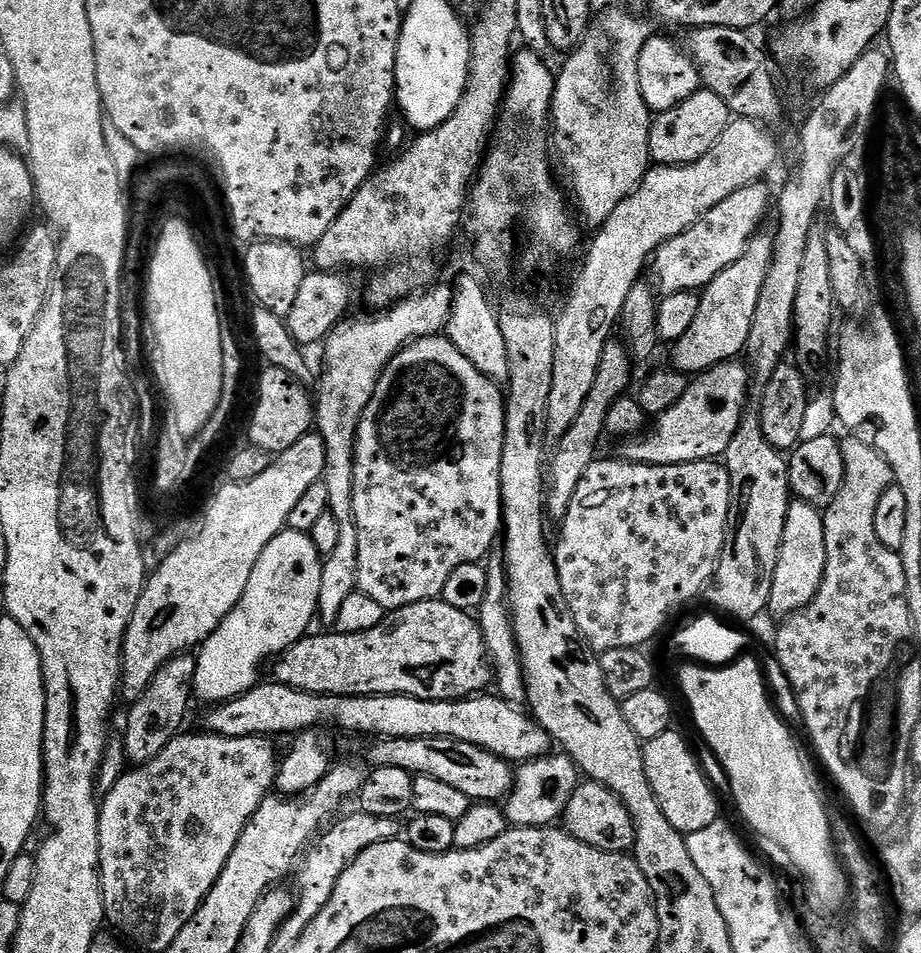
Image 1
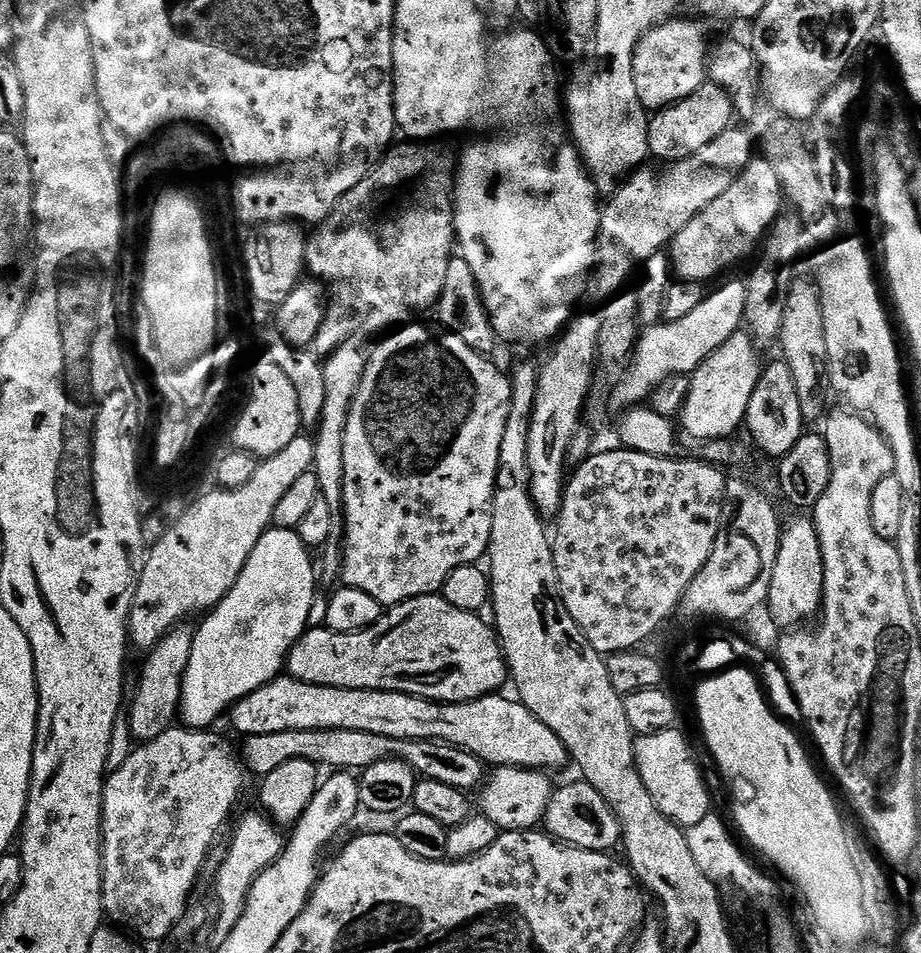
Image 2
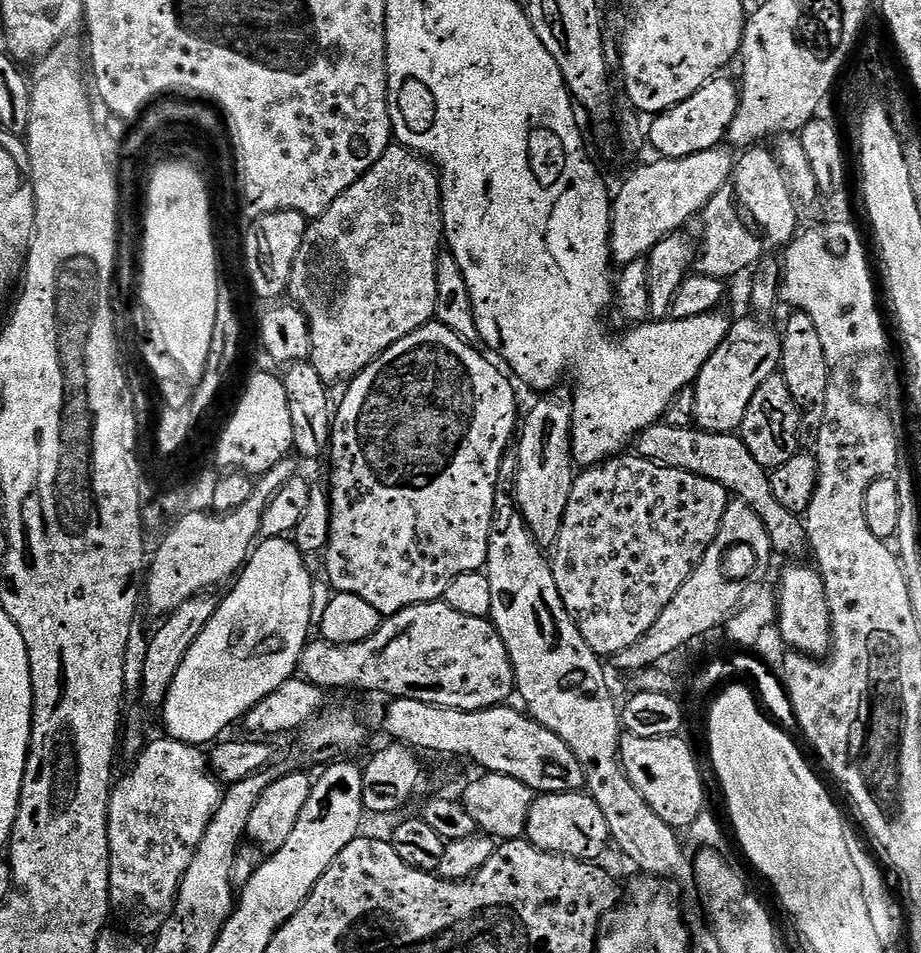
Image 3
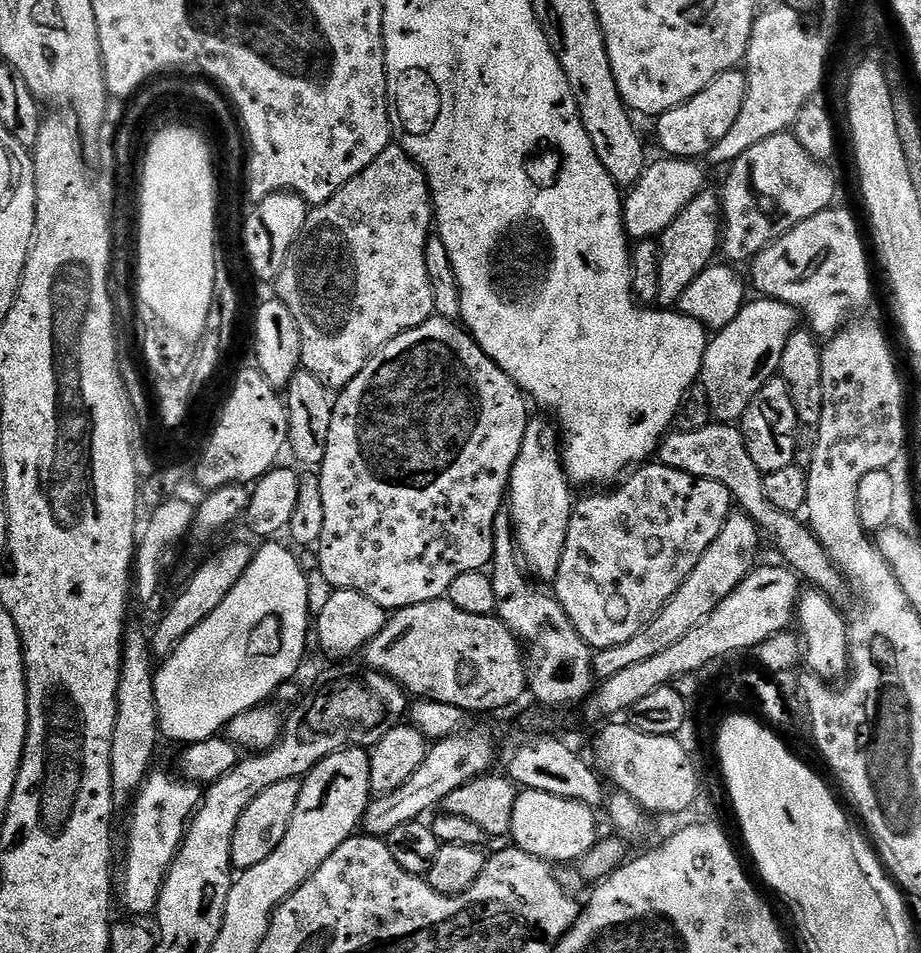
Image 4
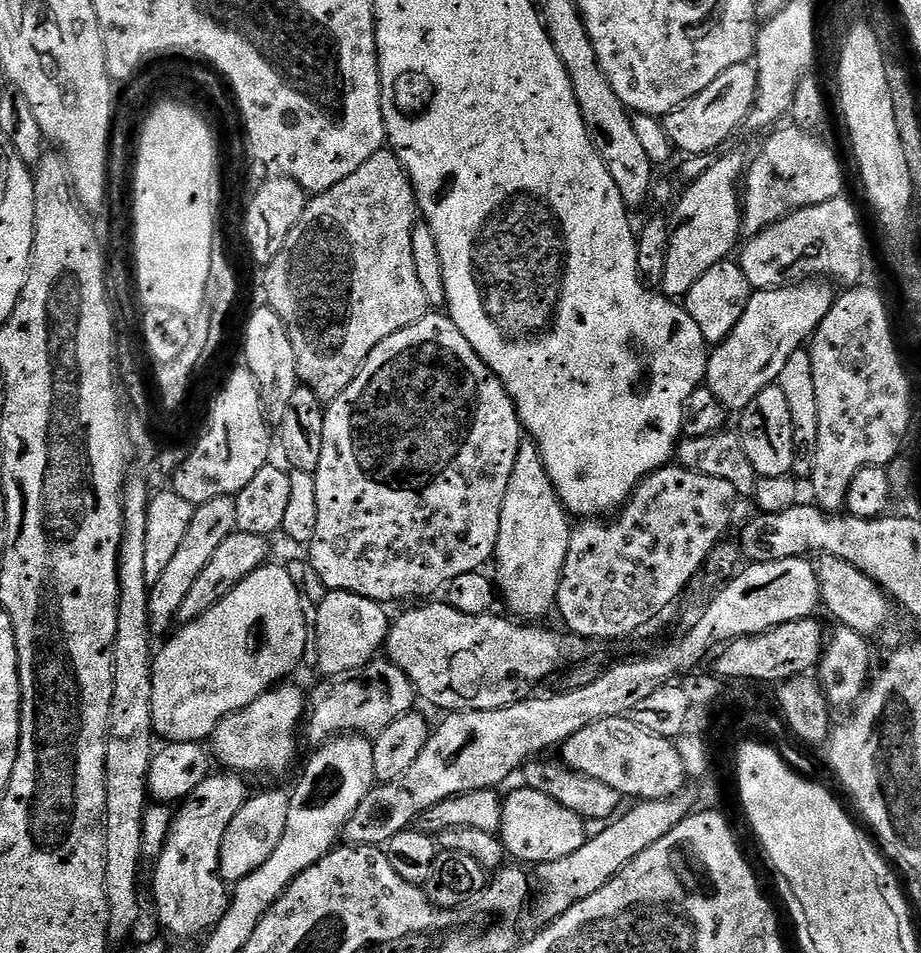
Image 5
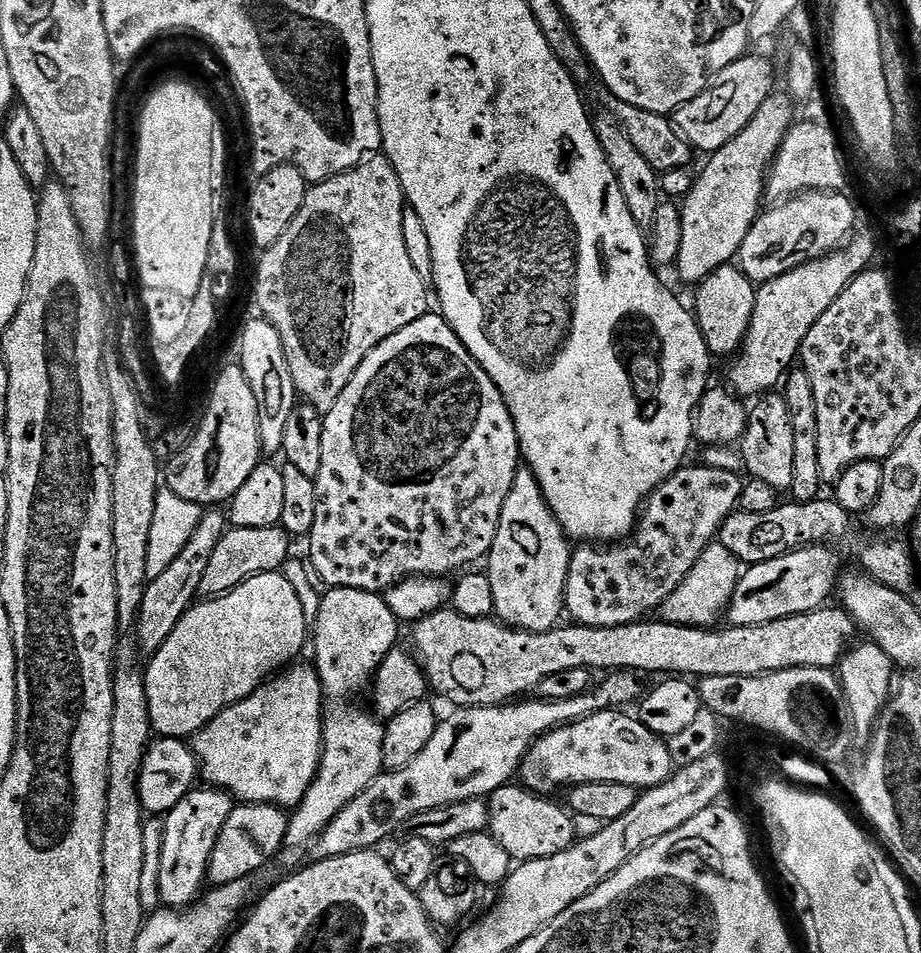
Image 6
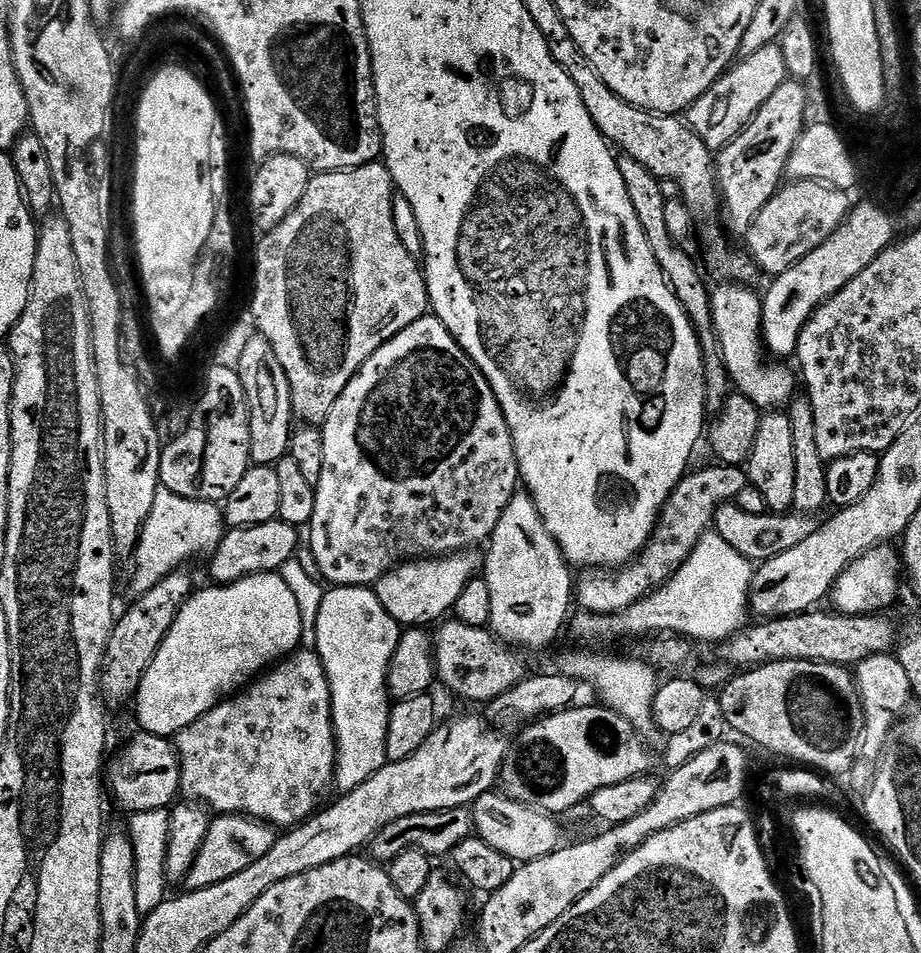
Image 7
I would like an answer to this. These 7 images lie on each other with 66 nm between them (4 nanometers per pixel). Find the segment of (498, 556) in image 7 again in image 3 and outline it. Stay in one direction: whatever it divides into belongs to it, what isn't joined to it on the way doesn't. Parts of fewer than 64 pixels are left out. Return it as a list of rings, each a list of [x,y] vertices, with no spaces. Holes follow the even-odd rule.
[[[540,398],[540,401],[533,406],[528,412],[528,417],[523,417],[522,427],[518,432],[518,444],[520,440],[520,448],[515,451],[518,458],[518,474],[516,475],[516,504],[520,508],[520,513],[524,515],[524,520],[528,523],[528,529],[534,534],[534,538],[539,540],[541,545],[548,546],[556,541],[562,526],[562,518],[566,514],[566,502],[570,502],[570,490],[572,489],[572,481],[574,479],[574,461],[572,458],[572,406],[567,399],[564,400],[544,400],[548,398]]]

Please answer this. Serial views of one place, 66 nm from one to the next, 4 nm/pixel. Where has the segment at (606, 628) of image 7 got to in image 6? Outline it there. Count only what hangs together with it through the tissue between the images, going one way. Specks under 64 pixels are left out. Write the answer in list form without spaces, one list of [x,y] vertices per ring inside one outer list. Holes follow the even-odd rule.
[[[718,542],[709,543],[702,558],[694,562],[694,570],[686,574],[678,590],[674,590],[674,594],[670,594],[670,598],[666,598],[666,602],[660,605],[659,615],[665,624],[687,624],[690,628],[707,628],[715,625],[719,621],[716,619],[719,616],[721,619],[727,613],[741,575],[742,564],[734,554]]]

